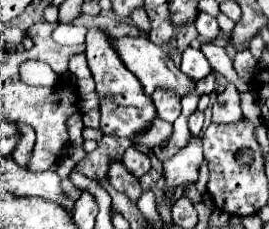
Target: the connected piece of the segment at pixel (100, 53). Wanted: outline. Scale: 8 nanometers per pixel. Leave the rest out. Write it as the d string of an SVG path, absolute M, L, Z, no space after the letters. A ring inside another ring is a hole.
M90 27L86 33L86 57L88 57L88 67L92 71L92 77L96 81L96 93L100 97L100 129L106 135L118 135L118 137L128 137L132 139L140 129L148 127L148 121L156 117L156 109L152 105L152 99L144 95L144 89L140 81L122 65L120 55L114 51L112 37L98 27Z

